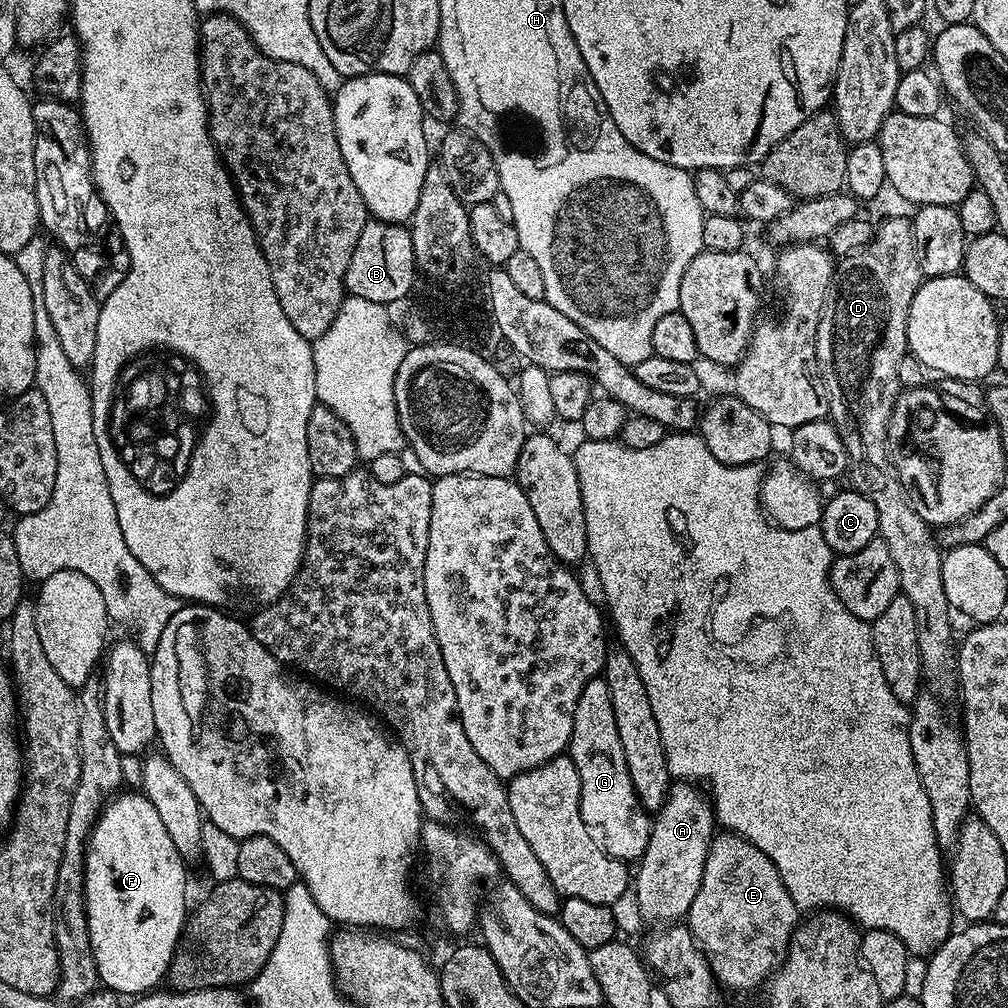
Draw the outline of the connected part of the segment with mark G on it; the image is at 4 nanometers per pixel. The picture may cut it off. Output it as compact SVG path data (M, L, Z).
M603 678L586 682L578 698L570 755L580 779L582 822L586 822L606 854L615 860L639 861L650 842L652 820L640 805L638 794L630 782L626 754L622 754L622 741L618 738L618 722L614 722L614 706L610 706L610 686L606 686Z

